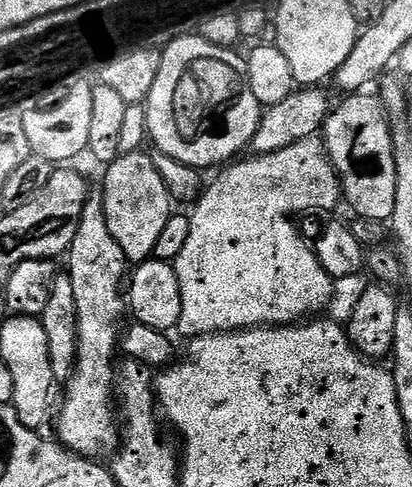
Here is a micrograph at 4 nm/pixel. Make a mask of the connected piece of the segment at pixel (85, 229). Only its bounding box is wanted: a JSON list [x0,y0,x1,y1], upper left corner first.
[55,199,130,458]

